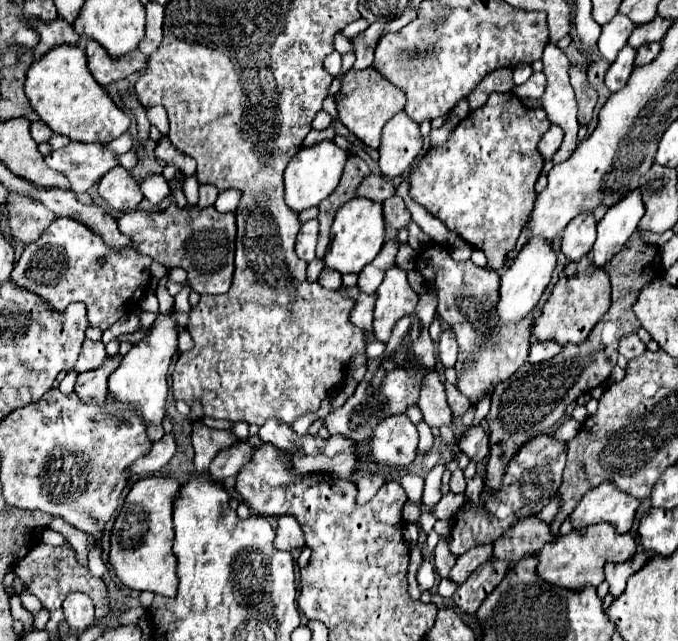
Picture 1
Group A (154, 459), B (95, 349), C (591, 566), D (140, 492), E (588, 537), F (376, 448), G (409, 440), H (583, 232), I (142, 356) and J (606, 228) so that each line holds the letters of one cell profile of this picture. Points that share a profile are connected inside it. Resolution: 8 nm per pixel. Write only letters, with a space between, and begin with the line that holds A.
A
B
C E
D
F G
H
I
J

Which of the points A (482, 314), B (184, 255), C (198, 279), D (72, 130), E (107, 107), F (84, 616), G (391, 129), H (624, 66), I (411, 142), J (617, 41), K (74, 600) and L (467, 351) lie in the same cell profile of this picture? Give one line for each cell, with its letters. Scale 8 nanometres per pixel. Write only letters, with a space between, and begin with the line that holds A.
A L
B C
D E
F K
G I
H
J

